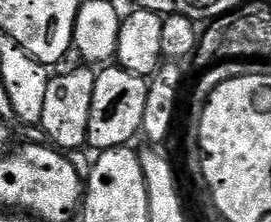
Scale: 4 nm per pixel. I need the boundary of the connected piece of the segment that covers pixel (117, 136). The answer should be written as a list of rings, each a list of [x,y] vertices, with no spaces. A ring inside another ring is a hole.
[[[105,66],[96,73],[94,94],[91,99],[90,121],[87,125],[88,147],[104,150],[132,145],[136,136],[142,135],[143,113],[147,111],[149,80],[131,74],[120,66]],[[102,70],[102,72],[101,72]]]

